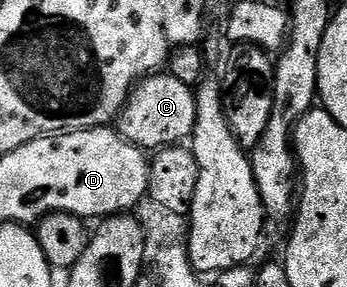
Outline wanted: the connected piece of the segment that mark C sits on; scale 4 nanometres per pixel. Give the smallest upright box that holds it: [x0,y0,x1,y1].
[116,74,197,150]

